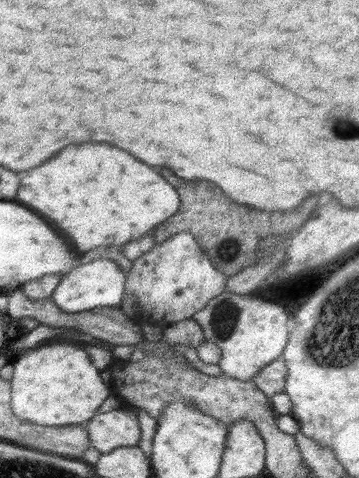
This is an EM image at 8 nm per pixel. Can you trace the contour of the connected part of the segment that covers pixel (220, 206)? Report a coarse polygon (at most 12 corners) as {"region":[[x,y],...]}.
{"region":[[159,174],[181,206],[152,231],[188,232],[224,275],[257,262],[269,235],[297,232],[317,204],[289,212],[231,202],[205,180]]}

